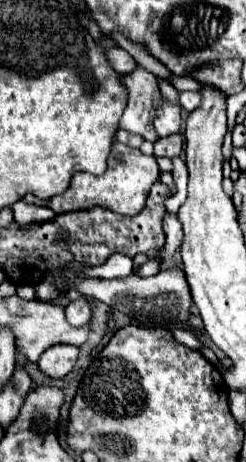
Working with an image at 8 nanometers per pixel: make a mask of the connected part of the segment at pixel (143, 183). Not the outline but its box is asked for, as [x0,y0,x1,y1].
[22,143,158,215]

